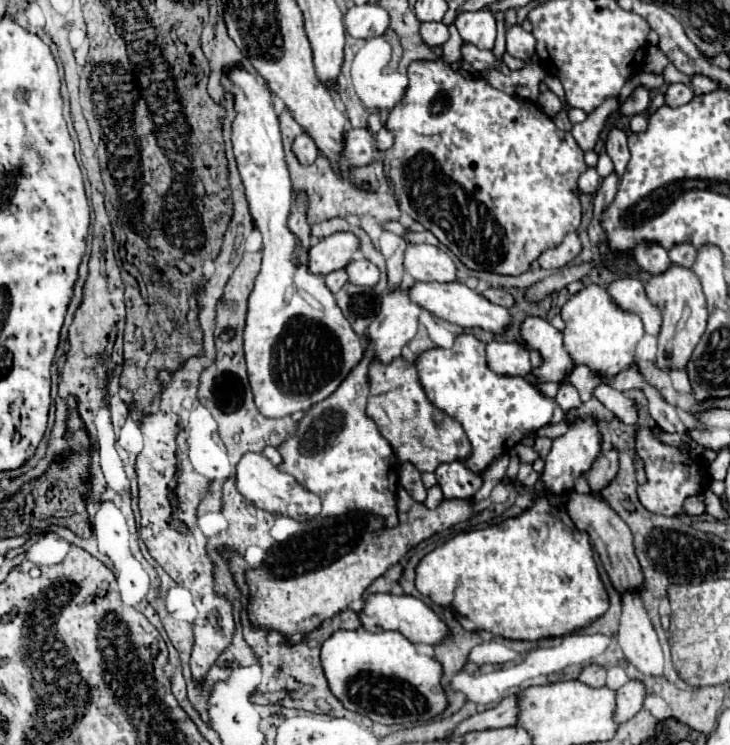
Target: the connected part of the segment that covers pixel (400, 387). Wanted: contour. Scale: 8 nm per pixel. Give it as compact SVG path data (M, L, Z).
M397 357L387 365L379 359L371 359L369 389L367 417L375 421L377 429L391 443L401 463L411 461L423 473L435 471L443 463L465 461L471 455L471 443L467 441L463 427L427 399L419 383L415 363L403 357Z

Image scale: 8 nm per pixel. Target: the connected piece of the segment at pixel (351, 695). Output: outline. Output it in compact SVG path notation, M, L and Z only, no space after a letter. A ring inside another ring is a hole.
M363 627L355 631L337 631L323 643L321 665L325 669L333 695L345 709L361 713L375 723L385 725L425 725L447 707L443 691L443 665L435 657L417 653L415 643L401 633L371 633Z

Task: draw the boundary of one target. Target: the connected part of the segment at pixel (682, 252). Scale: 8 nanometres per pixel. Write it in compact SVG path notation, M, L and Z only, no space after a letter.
M679 243L669 249L669 259L677 265L691 267L695 261L695 247L691 243Z

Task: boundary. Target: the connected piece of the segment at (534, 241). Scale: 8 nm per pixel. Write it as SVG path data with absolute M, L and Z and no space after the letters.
M435 59L435 61L415 61L409 65L407 71L409 77L409 87L405 91L405 97L401 99L399 105L395 105L387 117L387 127L393 131L395 135L395 143L391 149L387 149L383 153L383 163L387 169L387 179L389 183L393 183L393 193L399 201L399 209L403 213L409 213L415 221L419 221L421 225L425 225L425 229L429 229L445 247L449 247L469 269L477 269L477 271L493 271L493 273L501 273L501 275L521 275L529 269L531 261L537 259L545 249L555 247L561 243L561 239L565 237L565 233L569 231L577 231L579 223L581 223L581 189L577 185L579 175L587 169L585 161L583 161L583 151L577 145L577 141L573 139L573 135L569 131L561 131L551 117L547 117L543 111L537 109L535 103L531 101L519 101L495 87L491 87L485 79L479 77L463 77L461 73L453 71L449 63L445 63L443 59Z

